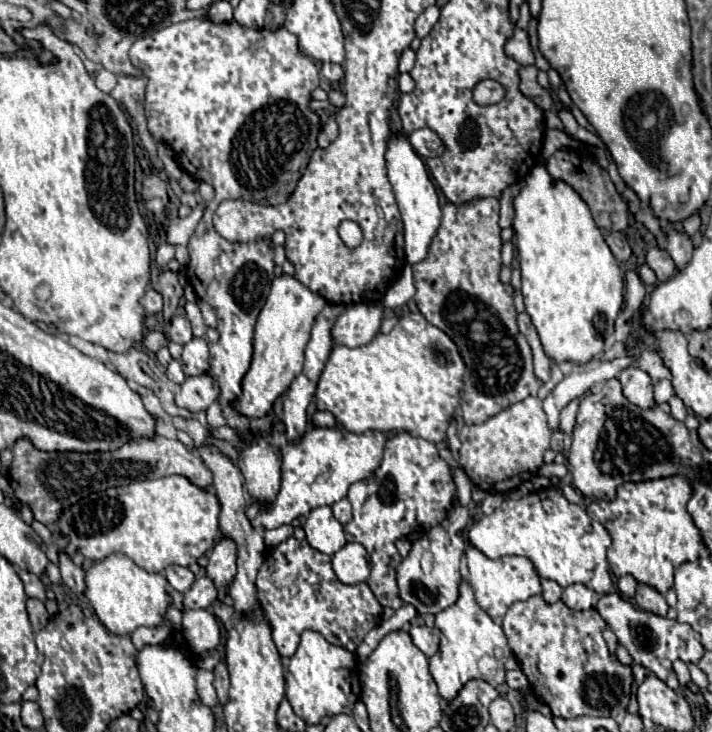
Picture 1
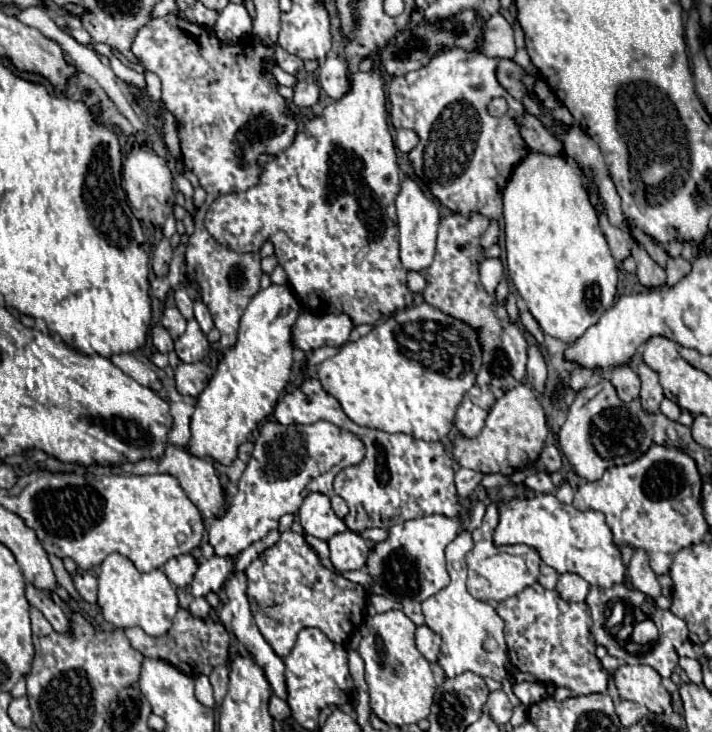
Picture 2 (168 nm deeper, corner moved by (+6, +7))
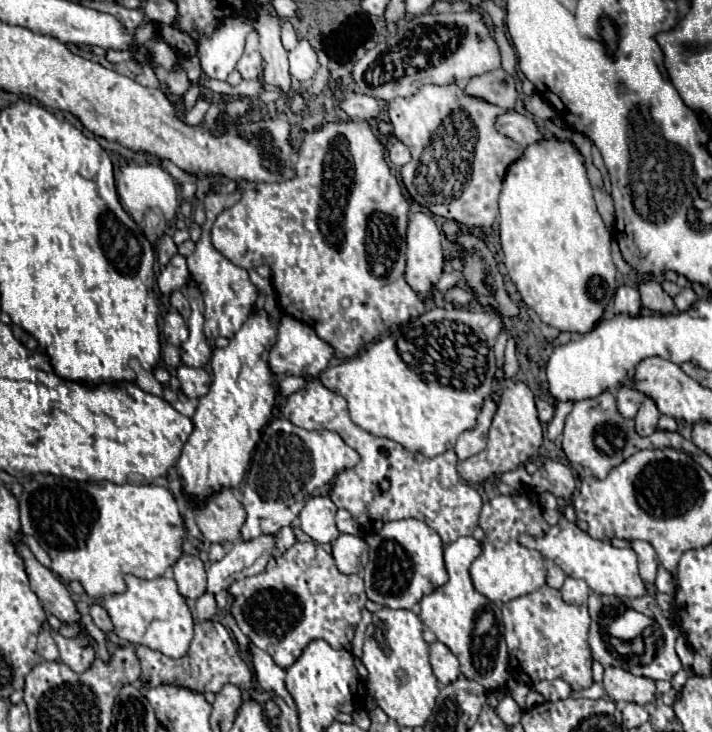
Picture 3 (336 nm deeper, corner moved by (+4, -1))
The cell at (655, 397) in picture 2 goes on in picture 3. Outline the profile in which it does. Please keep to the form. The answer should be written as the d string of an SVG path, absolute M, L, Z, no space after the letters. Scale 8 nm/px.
M644 396L642 400L642 406L636 414L636 432L640 436L648 436L656 430L658 426L658 418L660 418L660 412L658 412L658 406L654 404L654 400L650 396Z

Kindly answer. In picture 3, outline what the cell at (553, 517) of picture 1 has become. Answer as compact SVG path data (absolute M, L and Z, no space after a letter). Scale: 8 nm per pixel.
M562 514L556 526L550 526L546 534L542 536L530 536L522 534L518 542L524 548L538 550L544 558L558 564L566 576L570 578L582 578L586 584L598 592L598 594L614 594L618 598L636 598L646 594L646 586L638 576L638 564L636 554L632 548L616 548L610 542L602 542L592 538L588 532L582 532L574 522L568 522Z

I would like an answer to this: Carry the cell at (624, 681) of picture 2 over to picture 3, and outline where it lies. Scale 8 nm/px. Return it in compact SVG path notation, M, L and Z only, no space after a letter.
M606 666L604 670L604 690L614 702L634 702L634 704L654 704L656 702L656 682L644 676L634 676L622 668Z

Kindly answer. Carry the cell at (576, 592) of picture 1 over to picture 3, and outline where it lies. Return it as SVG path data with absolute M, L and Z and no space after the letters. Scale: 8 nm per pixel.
M566 578L564 586L562 586L562 598L568 604L586 604L588 596L590 596L590 588L584 580L576 580L576 578Z

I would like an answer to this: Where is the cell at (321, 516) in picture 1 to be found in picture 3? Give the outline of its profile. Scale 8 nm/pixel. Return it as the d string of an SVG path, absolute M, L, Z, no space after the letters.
M328 496L310 498L304 510L300 512L302 530L318 544L334 542L340 536L334 522L334 514L336 514L336 506Z

